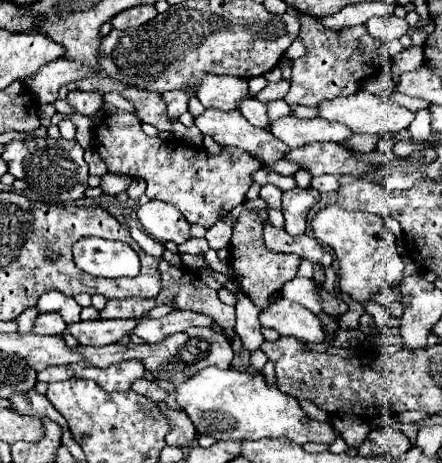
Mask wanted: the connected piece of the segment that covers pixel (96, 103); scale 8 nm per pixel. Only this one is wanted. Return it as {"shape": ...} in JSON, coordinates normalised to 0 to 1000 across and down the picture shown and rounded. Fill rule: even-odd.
{"shape":[[[158,197],[149,205],[149,218],[167,231],[181,248],[213,248],[231,231],[231,205],[226,201],[190,201],[190,197]]]}

